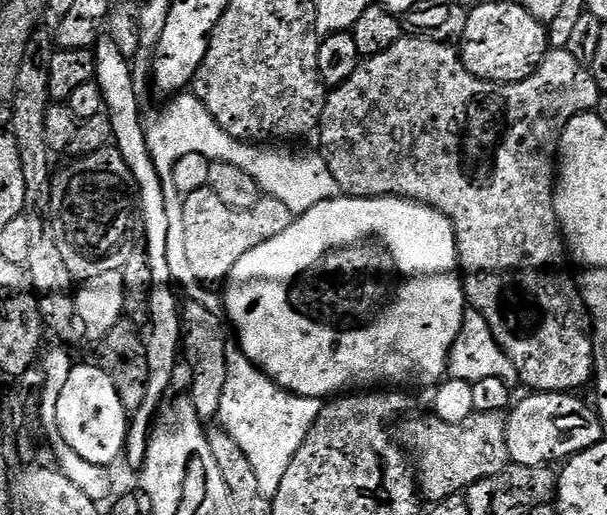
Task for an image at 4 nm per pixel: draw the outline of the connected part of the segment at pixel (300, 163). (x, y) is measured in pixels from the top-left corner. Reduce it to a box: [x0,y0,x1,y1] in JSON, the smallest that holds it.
[145,94,343,214]

